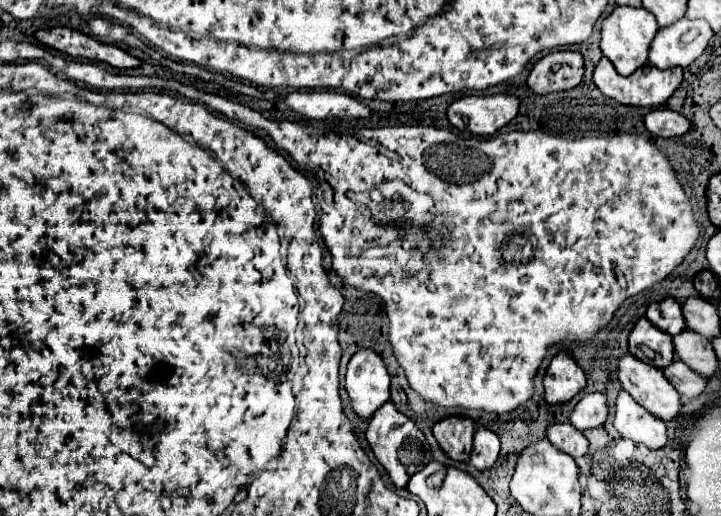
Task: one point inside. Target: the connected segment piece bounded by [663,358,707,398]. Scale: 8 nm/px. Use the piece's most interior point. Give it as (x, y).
(686, 382)

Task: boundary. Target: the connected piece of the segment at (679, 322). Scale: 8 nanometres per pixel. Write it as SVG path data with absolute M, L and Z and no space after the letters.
M665 298L663 302L651 304L647 308L647 320L671 336L685 330L685 318L681 314L681 306L673 298Z

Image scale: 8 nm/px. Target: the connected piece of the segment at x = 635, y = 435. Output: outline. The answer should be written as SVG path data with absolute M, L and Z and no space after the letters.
M621 390L617 398L613 424L623 438L631 438L635 444L643 444L651 450L659 450L667 444L665 422L643 410L625 390Z

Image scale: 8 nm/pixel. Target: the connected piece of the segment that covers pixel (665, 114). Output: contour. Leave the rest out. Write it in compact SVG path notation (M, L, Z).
M659 108L653 110L645 116L645 126L651 134L661 136L661 138L671 138L671 136L683 136L691 124L685 116L681 116L679 112L673 112L669 108Z

